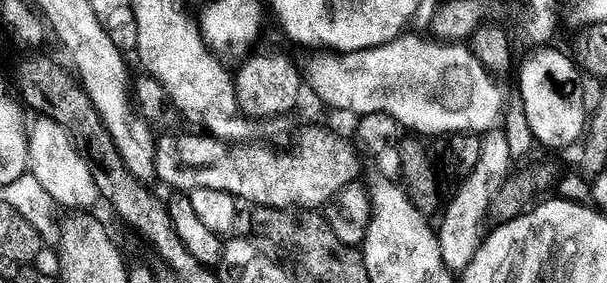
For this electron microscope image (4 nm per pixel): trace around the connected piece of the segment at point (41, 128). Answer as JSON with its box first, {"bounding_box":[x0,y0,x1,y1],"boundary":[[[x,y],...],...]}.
{"bounding_box":[28,116,95,204],"boundary":[[[47,116],[39,119],[35,124],[32,123],[28,142],[28,171],[43,186],[53,201],[59,204],[60,202],[81,204],[92,198],[93,188],[95,189],[94,175],[90,163],[80,154],[70,131],[67,131],[54,117]]]}

